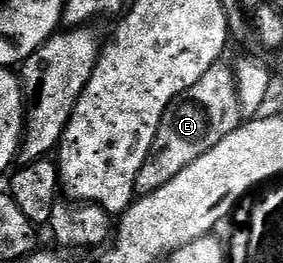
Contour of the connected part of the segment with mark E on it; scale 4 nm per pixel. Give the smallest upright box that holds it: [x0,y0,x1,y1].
[135,63,244,194]

